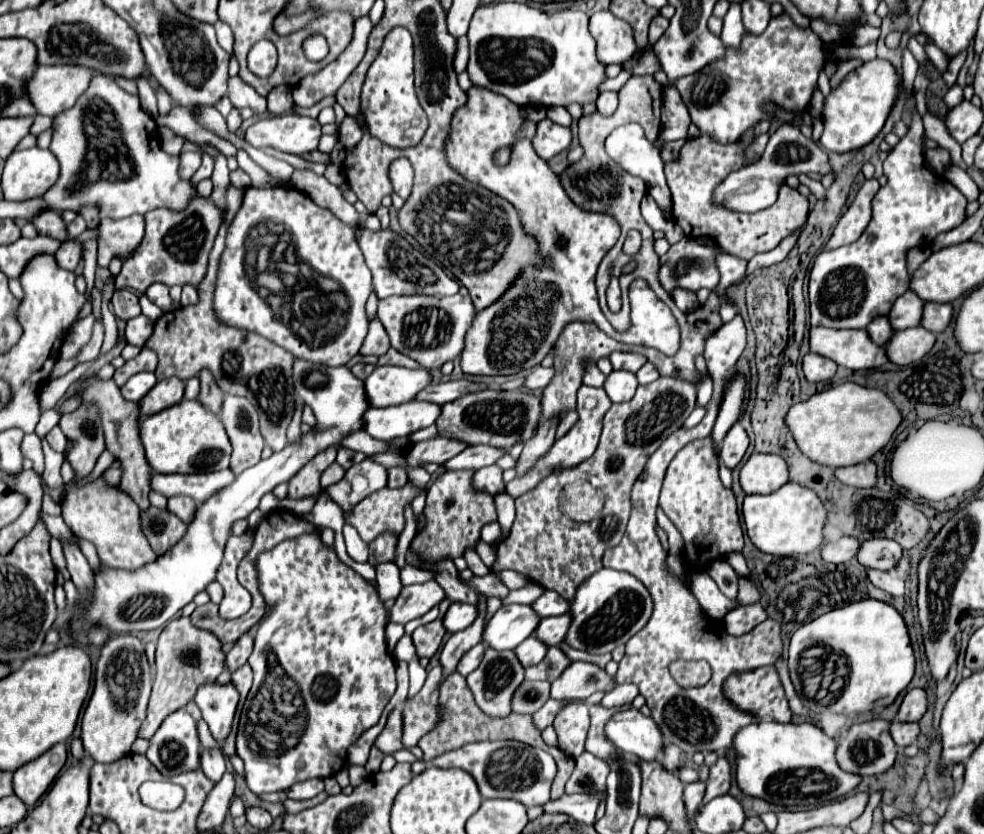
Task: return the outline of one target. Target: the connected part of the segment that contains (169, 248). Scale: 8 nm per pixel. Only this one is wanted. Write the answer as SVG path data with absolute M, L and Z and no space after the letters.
M195 198L183 212L169 212L163 208L153 210L145 214L145 222L145 238L133 256L123 262L121 274L115 278L115 288L133 288L137 292L145 292L155 282L165 286L191 284L197 288L207 274L209 252L221 226L221 212L215 208L215 204L209 198Z

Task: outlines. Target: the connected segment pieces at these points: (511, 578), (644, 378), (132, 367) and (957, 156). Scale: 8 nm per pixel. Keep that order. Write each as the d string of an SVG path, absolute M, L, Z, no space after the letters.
M503 570L503 572L499 572L497 576L509 586L509 590L522 588L525 586L525 582L527 582L527 578L523 578L521 574L513 570Z
M647 362L647 364L637 372L637 378L639 378L639 384L651 384L653 380L659 378L659 372L657 372L657 368L655 368L651 362Z
M143 346L139 356L126 361L121 368L115 370L113 379L117 386L123 386L123 382L127 382L133 374L143 372L143 370L151 370L153 372L155 368L157 368L157 354L153 350L149 350L147 346Z
M929 112L923 116L923 124L925 124L925 136L931 138L931 140L935 140L939 146L947 148L951 152L953 164L959 166L959 168L963 168L963 170L967 170L967 164L961 158L961 146L953 140L953 136L945 128L945 124L941 120L933 118L933 114L929 114Z

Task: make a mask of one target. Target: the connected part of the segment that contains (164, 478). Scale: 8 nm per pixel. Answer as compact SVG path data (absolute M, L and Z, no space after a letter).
M231 470L221 472L207 472L197 476L187 474L153 474L151 488L161 492L163 496L191 496L197 504L205 502L211 494L221 490L223 486L231 484L235 474Z

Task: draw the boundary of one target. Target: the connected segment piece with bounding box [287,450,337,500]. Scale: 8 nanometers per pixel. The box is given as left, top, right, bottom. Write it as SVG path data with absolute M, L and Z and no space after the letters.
M323 450L311 462L307 462L303 466L303 470L299 470L289 480L289 494L287 496L293 498L293 500L307 498L307 496L317 496L321 492L319 478L321 478L323 470L335 462L335 456L337 456L337 450Z

